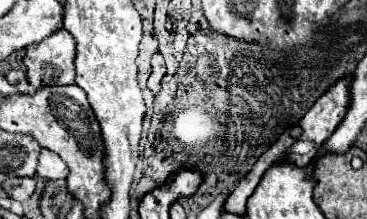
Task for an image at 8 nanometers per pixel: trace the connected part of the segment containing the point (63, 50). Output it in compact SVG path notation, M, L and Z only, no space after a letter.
M59 28L53 36L39 44L31 44L23 64L27 66L27 80L33 88L63 86L75 82L75 40Z

